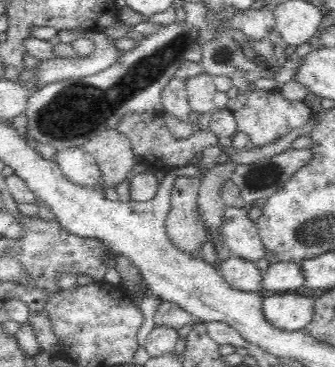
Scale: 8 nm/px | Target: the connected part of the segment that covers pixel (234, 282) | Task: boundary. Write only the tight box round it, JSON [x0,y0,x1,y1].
[218,257,263,293]

